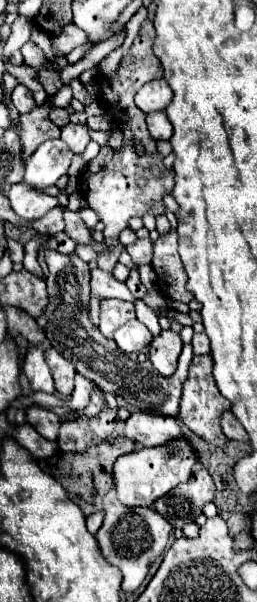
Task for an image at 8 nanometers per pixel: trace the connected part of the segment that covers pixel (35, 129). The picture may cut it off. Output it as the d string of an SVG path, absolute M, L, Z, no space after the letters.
M46 102L46 104L34 108L32 112L20 116L20 120L22 120L20 142L24 146L24 158L28 158L42 142L60 138L60 128L56 124L52 124L48 118L50 108L52 106Z

